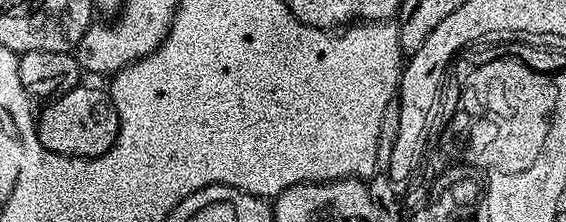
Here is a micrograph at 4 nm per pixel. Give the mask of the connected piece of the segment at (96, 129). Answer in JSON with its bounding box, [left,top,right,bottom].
[36,87,122,160]

